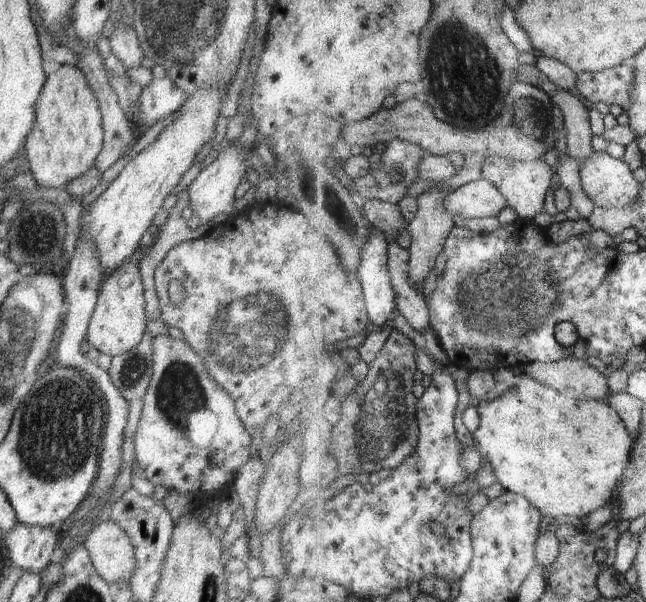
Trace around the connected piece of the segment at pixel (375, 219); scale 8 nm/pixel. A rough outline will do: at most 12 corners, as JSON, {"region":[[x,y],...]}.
{"region":[[382,199],[362,202],[370,224],[390,241],[408,228],[398,204]]}

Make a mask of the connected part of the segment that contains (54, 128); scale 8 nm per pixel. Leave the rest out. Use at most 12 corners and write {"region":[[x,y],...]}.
{"region":[[77,66],[47,67],[23,153],[40,187],[67,188],[103,147]]}

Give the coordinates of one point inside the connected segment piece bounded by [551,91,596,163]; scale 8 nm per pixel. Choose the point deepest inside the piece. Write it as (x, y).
(577, 111)

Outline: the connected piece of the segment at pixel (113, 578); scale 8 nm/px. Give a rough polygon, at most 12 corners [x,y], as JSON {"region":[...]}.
{"region":[[102,520],[85,538],[96,572],[128,584],[134,547],[117,523]]}

